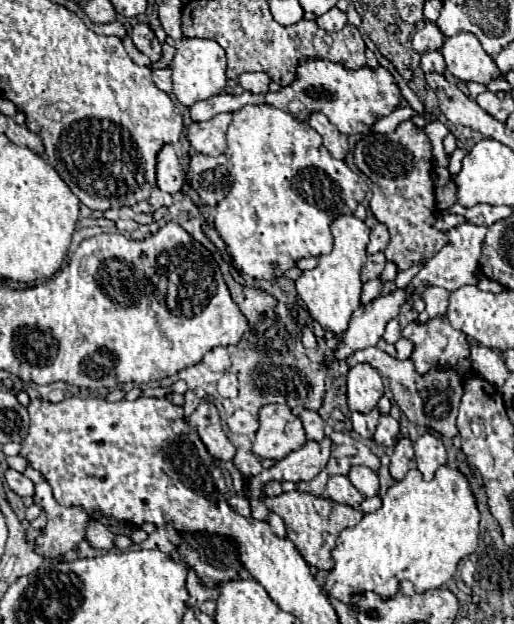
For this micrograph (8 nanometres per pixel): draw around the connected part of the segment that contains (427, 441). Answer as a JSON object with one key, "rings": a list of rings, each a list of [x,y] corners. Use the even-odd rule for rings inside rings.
{"rings":[[[426,432],[414,442],[414,452],[416,452],[416,462],[418,470],[422,472],[424,480],[432,480],[434,472],[446,464],[446,448],[440,440],[438,434]]]}

